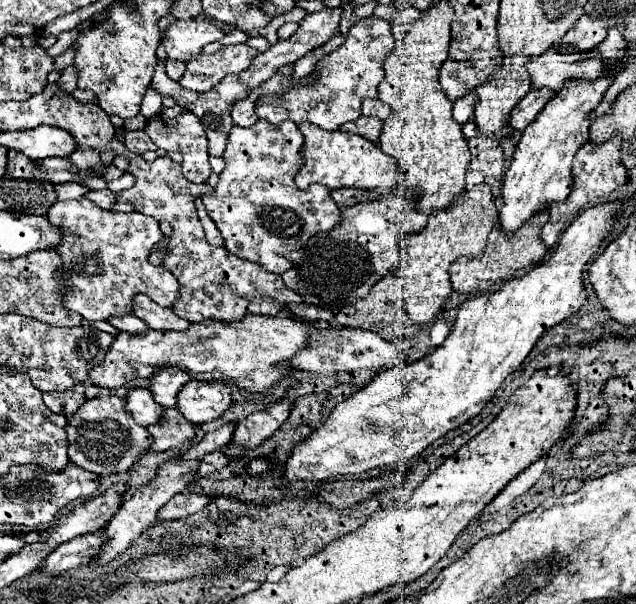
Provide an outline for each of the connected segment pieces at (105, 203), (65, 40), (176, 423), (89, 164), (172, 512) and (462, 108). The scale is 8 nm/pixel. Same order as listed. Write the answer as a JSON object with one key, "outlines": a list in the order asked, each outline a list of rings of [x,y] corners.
{"outlines":[[[[102,189],[102,191],[90,191],[88,195],[86,195],[90,201],[94,201],[98,207],[102,207],[102,209],[112,209],[112,205],[116,203],[116,193],[112,193],[110,189]]],[[[76,27],[76,29],[70,29],[70,31],[64,31],[64,33],[60,33],[58,35],[58,41],[48,49],[48,53],[52,55],[52,57],[58,57],[58,55],[62,55],[68,47],[70,47],[70,41],[76,41],[76,37],[78,37],[78,33],[80,33],[80,29]]],[[[168,407],[164,411],[164,417],[160,423],[146,427],[152,435],[150,451],[168,451],[174,447],[184,447],[190,443],[190,439],[196,435],[194,425],[188,423],[176,407]]],[[[76,149],[66,158],[80,169],[97,171],[101,166],[100,153],[94,149]]],[[[178,493],[176,497],[172,497],[160,511],[158,517],[160,519],[184,519],[196,511],[200,511],[202,507],[206,507],[214,497],[208,495],[198,495],[198,493]]],[[[468,93],[468,97],[458,97],[454,101],[454,119],[460,125],[470,121],[474,115],[474,105],[476,105],[476,93]]]]}

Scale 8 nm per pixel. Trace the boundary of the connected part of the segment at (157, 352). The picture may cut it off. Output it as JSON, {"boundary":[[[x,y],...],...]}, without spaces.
{"boundary":[[[248,315],[248,317],[242,317],[242,319],[230,321],[230,323],[200,321],[200,323],[192,323],[190,329],[186,329],[186,331],[152,331],[152,329],[148,329],[148,333],[138,333],[138,335],[120,331],[116,335],[114,343],[110,345],[100,367],[92,369],[90,381],[98,387],[118,389],[118,387],[124,387],[138,377],[148,379],[166,365],[176,365],[182,371],[186,371],[192,379],[222,381],[222,383],[230,383],[230,385],[236,385],[236,387],[246,389],[246,391],[264,393],[266,389],[276,385],[276,381],[290,377],[292,371],[290,369],[278,369],[276,363],[282,361],[282,359],[288,359],[296,351],[300,351],[306,343],[306,337],[308,337],[308,325],[306,323],[300,323],[298,319],[292,319],[292,317],[280,317],[280,315],[276,315],[276,317]]]}

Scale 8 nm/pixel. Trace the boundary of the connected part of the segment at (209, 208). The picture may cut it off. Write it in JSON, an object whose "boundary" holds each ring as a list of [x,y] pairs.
{"boundary":[[[256,121],[250,127],[234,125],[224,151],[226,167],[218,175],[218,185],[202,197],[208,217],[224,237],[224,247],[240,259],[260,263],[270,273],[284,273],[292,267],[284,255],[300,249],[312,235],[332,229],[340,219],[340,209],[324,185],[296,189],[294,177],[300,169],[302,133],[294,121],[268,125]]]}

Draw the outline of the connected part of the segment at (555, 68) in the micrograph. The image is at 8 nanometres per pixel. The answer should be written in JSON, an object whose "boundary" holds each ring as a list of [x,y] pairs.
{"boundary":[[[548,49],[536,61],[528,61],[526,69],[532,77],[532,89],[552,89],[560,91],[564,87],[564,79],[594,79],[600,75],[604,63],[600,59],[580,59],[582,53],[556,53]]]}

